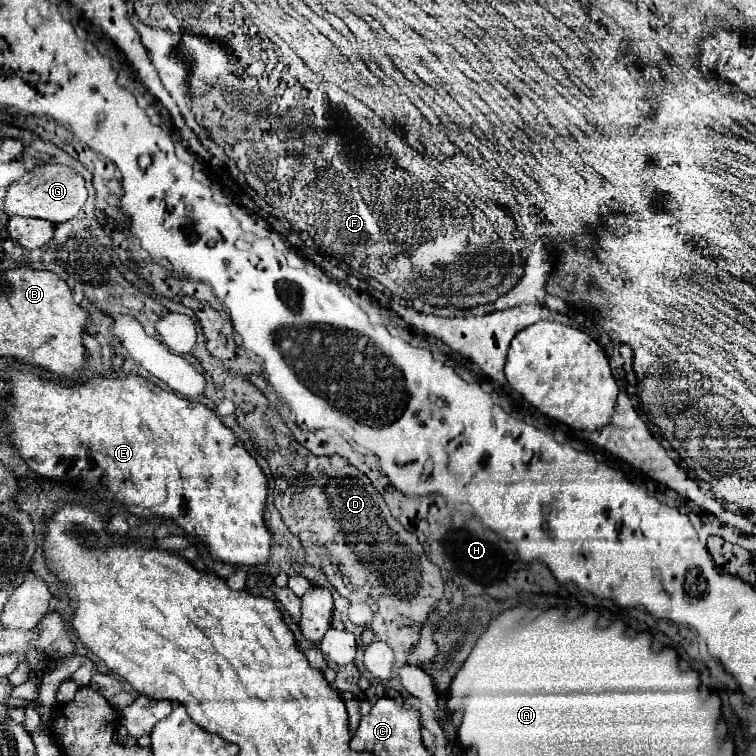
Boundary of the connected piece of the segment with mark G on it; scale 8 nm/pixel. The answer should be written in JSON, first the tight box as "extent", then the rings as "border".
{"extent":[2,165,88,225],"border":[[[40,165],[28,173],[24,173],[16,183],[8,187],[8,193],[2,201],[4,211],[8,215],[24,215],[46,219],[54,225],[64,223],[78,215],[88,199],[88,191],[84,185],[84,177],[66,165]]]}

